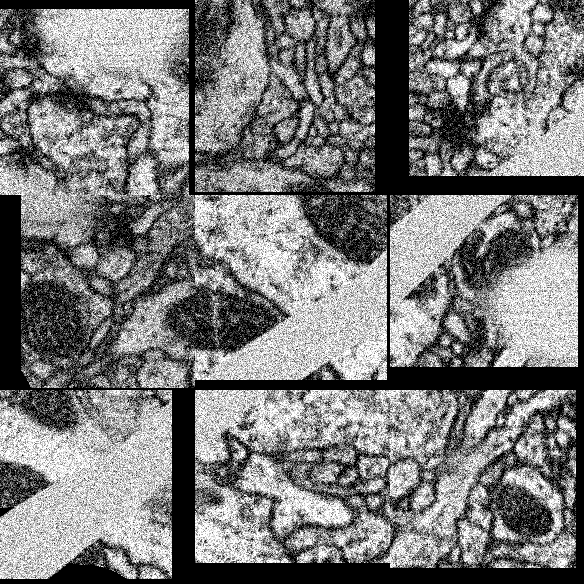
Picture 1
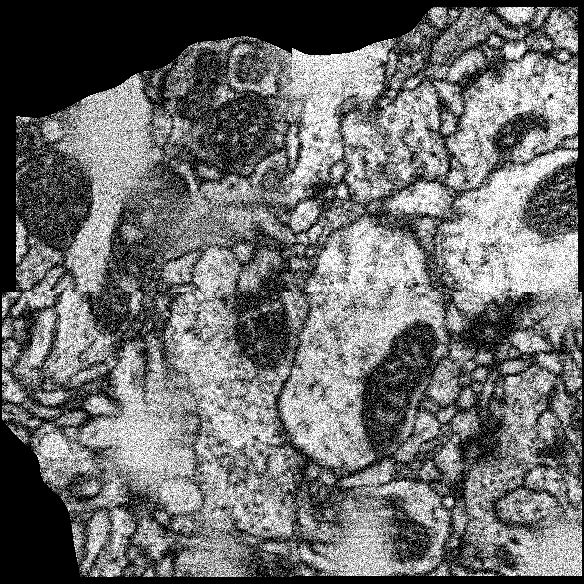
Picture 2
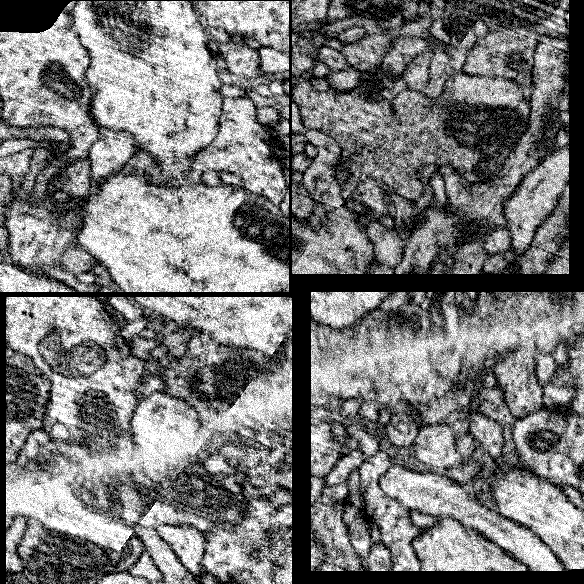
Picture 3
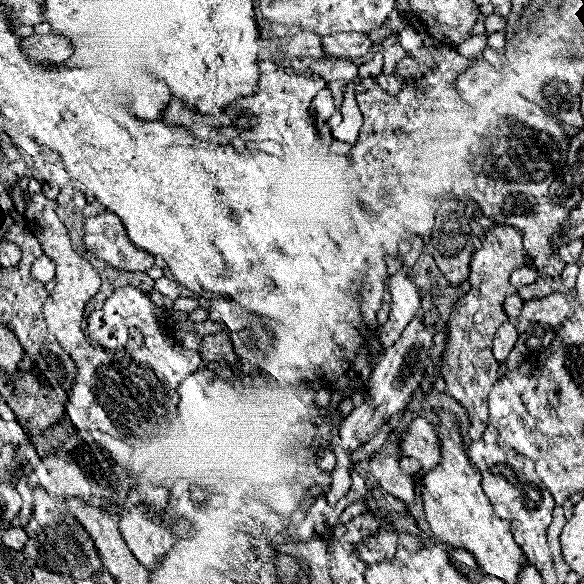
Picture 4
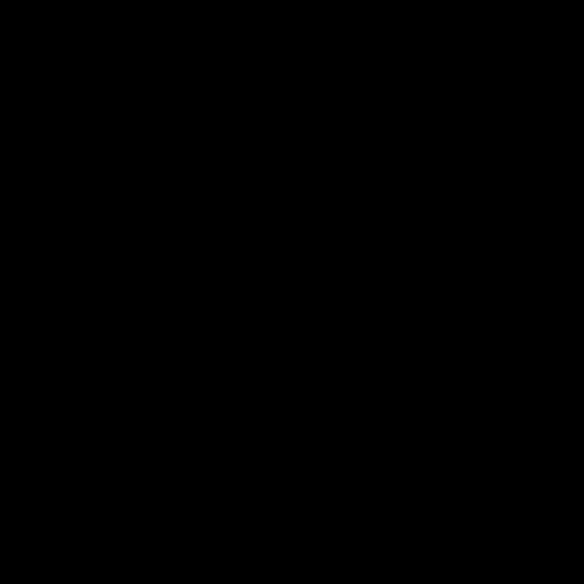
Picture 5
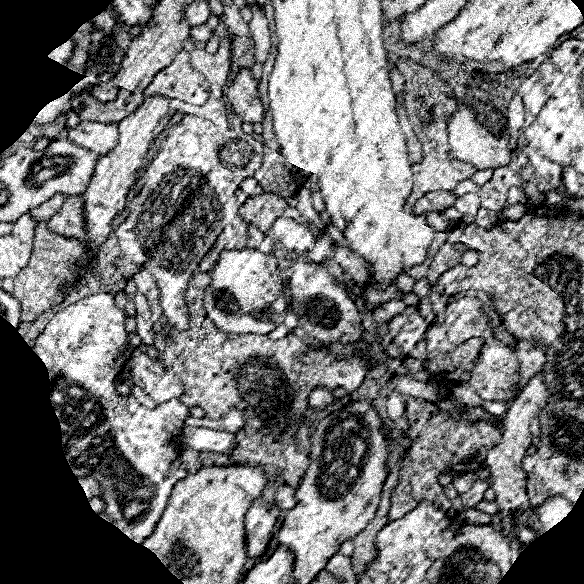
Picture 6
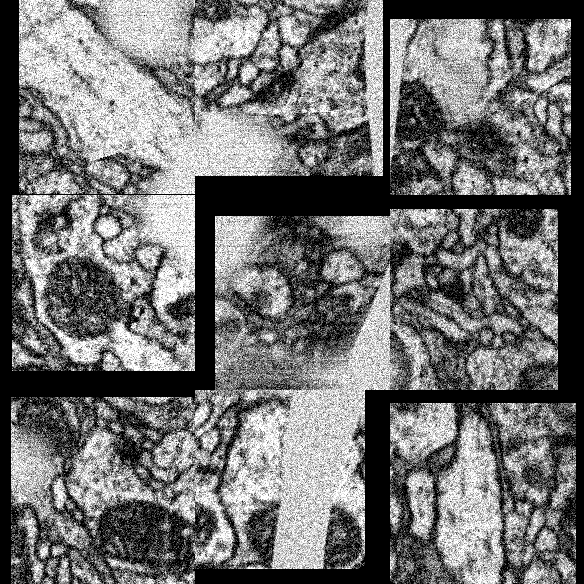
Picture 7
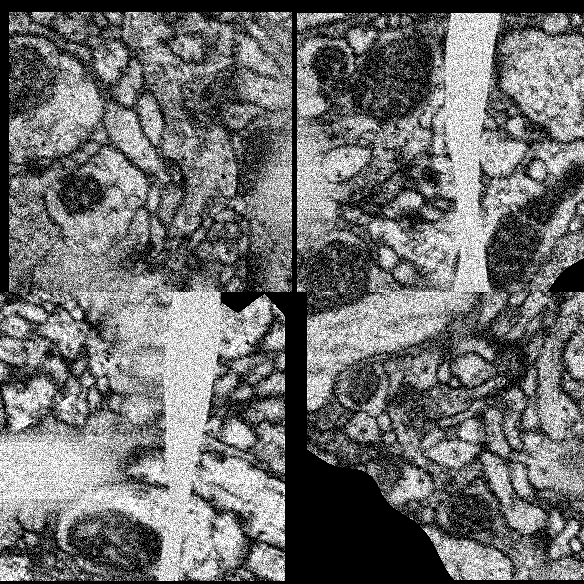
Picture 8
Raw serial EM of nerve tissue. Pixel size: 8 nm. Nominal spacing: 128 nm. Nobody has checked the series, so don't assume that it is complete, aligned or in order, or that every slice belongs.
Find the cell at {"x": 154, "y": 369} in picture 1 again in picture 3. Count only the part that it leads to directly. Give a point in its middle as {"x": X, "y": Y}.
{"x": 161, "y": 425}

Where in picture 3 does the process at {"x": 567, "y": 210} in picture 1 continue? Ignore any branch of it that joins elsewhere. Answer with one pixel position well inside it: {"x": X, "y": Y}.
{"x": 472, "y": 126}

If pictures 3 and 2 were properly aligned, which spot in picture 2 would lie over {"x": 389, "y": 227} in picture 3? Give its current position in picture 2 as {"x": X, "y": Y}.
{"x": 391, "y": 466}

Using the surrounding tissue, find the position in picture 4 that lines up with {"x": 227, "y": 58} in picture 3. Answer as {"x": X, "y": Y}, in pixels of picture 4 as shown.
{"x": 275, "y": 34}

